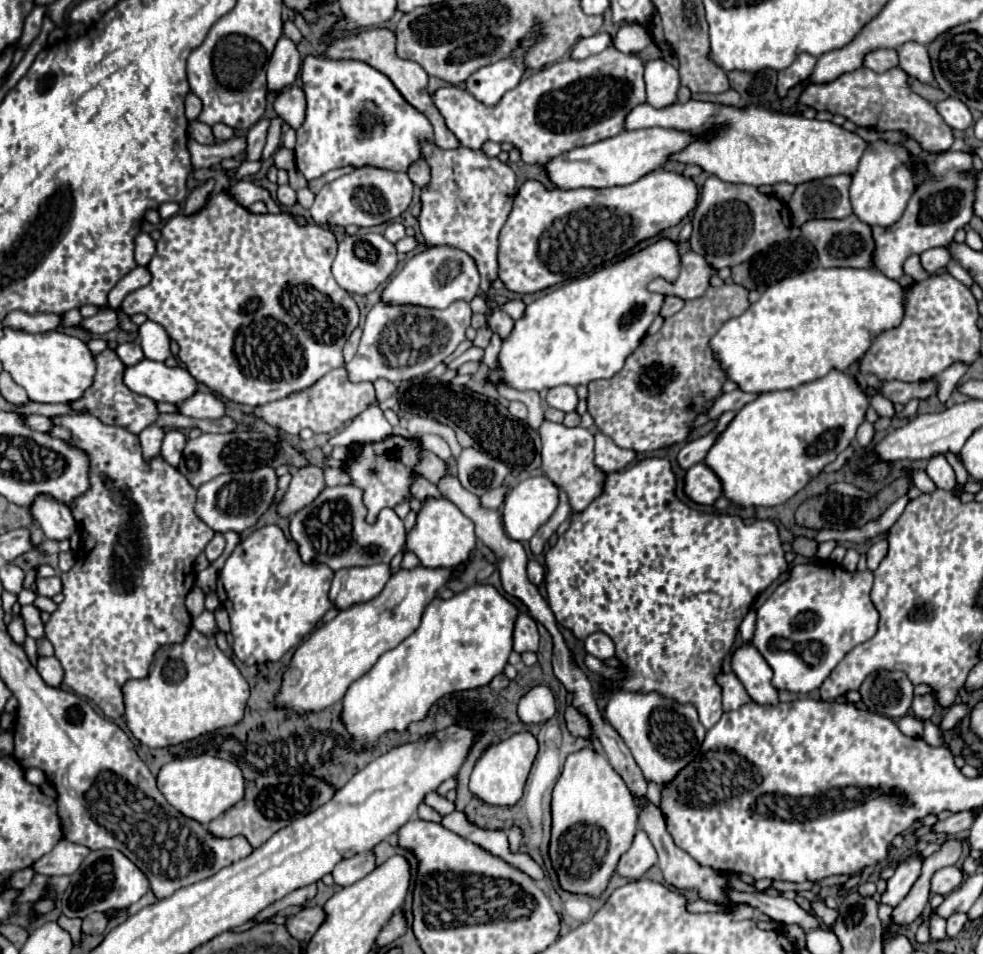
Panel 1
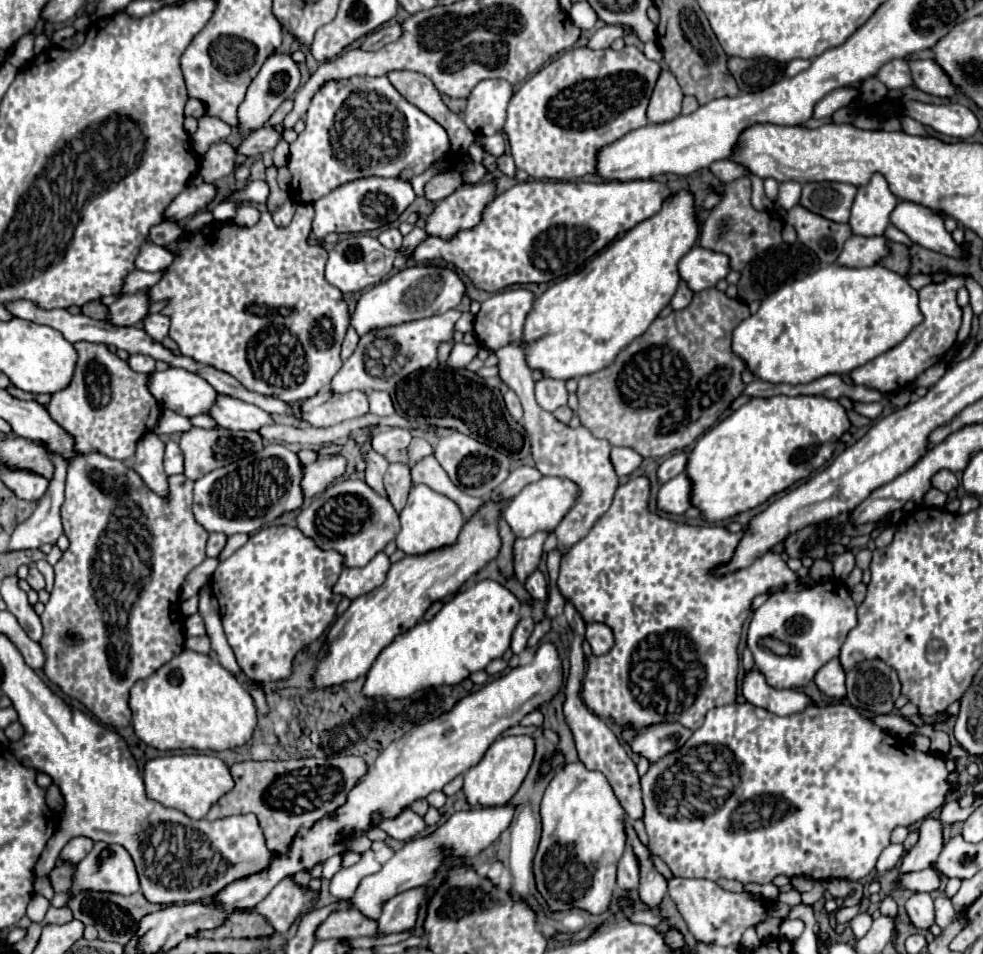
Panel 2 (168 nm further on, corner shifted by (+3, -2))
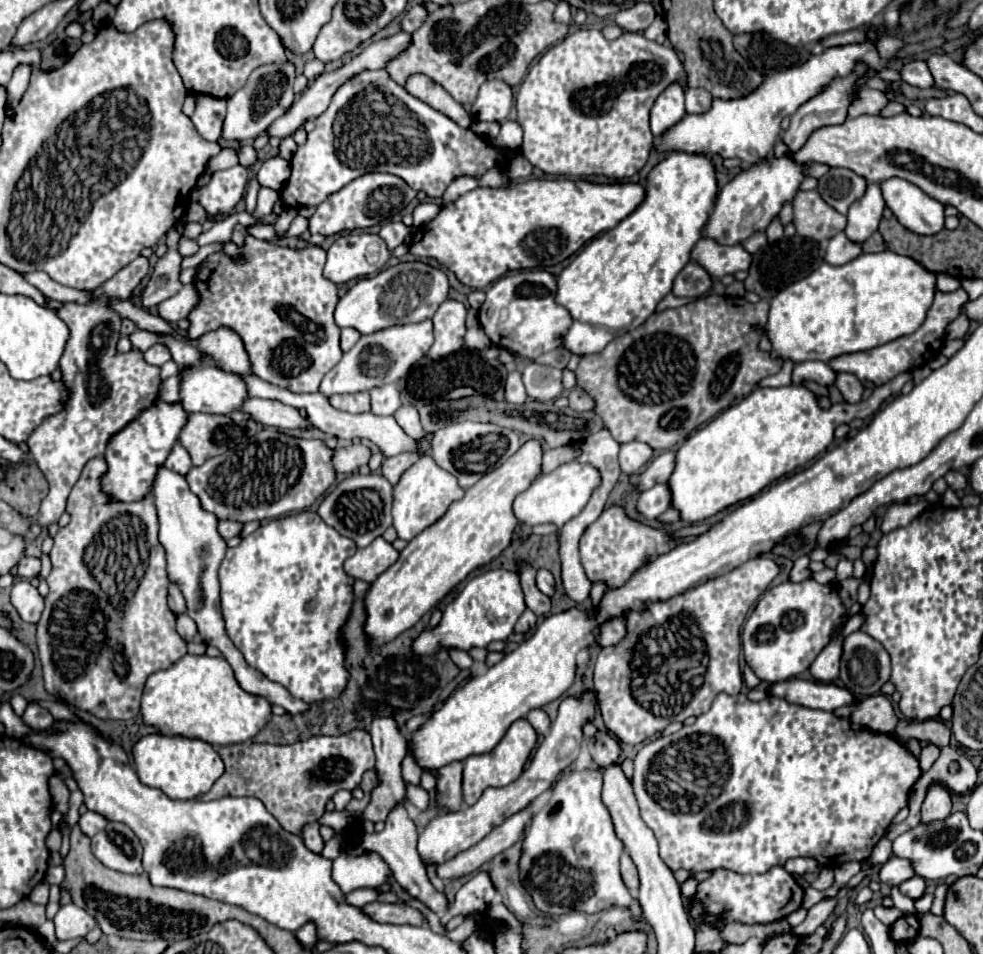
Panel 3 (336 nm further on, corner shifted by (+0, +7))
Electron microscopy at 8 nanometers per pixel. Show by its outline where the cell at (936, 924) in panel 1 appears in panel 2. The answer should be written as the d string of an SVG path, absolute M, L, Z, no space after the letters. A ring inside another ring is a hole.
M912 894L906 900L906 912L912 924L920 930L928 930L934 924L934 904L930 894Z

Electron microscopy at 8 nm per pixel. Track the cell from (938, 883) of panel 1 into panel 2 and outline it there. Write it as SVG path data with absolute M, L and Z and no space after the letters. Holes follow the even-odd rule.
M928 868L920 872L900 872L896 882L912 892L934 892L940 886L940 876L934 868Z

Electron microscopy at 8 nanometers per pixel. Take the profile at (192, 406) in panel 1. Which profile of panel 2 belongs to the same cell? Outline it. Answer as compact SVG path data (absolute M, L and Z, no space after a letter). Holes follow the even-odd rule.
M218 396L214 408L210 410L210 416L218 422L218 426L228 428L232 432L238 430L260 430L262 426L274 424L272 416L264 410L260 410L258 406L252 406L248 402L240 402L236 398L228 398L228 396Z

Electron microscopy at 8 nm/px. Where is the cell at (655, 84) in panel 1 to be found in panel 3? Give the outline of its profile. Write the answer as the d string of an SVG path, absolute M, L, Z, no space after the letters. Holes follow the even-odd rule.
M673 81L665 91L655 99L651 107L651 131L655 137L661 137L665 129L675 125L685 115L685 91L683 85Z

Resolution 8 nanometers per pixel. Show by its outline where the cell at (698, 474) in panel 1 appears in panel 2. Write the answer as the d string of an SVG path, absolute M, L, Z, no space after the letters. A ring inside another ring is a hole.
M680 474L666 482L656 496L658 510L668 514L684 514L690 508L690 480L686 474Z

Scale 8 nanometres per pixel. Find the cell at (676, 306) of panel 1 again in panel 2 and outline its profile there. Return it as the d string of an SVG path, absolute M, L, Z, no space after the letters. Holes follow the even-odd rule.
M680 282L676 294L674 294L672 302L670 302L670 306L672 306L674 310L682 310L682 308L686 308L686 306L692 302L692 296L694 296L694 292L688 290L686 282Z

